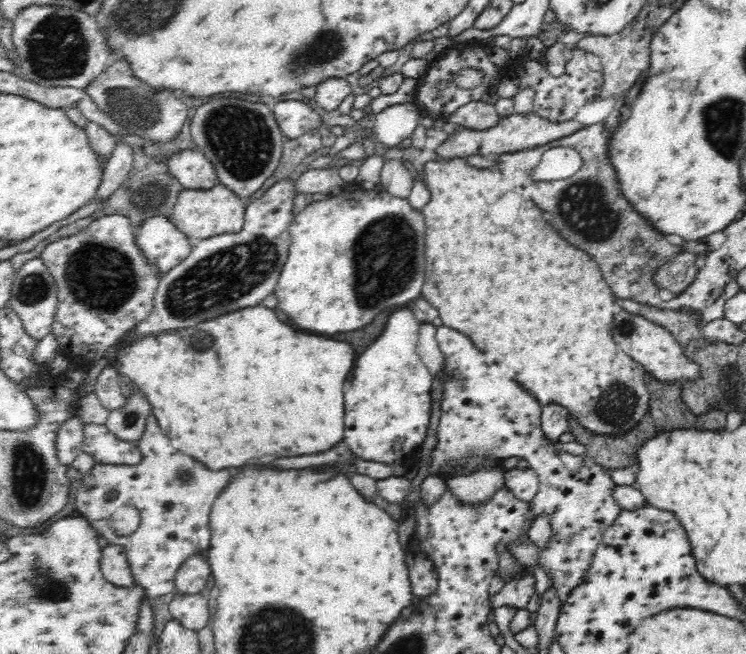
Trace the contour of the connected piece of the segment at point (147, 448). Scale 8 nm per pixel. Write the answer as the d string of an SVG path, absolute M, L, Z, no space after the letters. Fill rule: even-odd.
M152 412L145 421L144 434L136 444L143 454L142 460L134 466L95 464L78 482L75 504L76 510L108 544L126 549L136 584L143 588L146 598L154 599L175 589L176 571L190 555L205 553L209 548L211 508L229 483L230 474L224 469L209 469L190 455L176 452ZM180 474L187 474L187 479ZM128 505L140 513L140 526L132 534L118 535L107 520L115 509Z

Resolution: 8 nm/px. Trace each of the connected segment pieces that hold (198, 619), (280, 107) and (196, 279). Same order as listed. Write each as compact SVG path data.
M177 593L169 605L169 616L178 620L187 630L196 632L210 624L209 600L206 593Z
M284 100L272 106L272 113L279 122L283 136L294 140L323 124L320 116L310 105L298 100Z
M290 178L280 180L245 208L245 223L240 232L216 235L194 242L190 255L160 279L150 314L134 328L136 338L157 335L162 331L182 329L186 326L192 327L238 308L260 305L268 294L274 292L278 278L288 261L291 248L289 228L294 218L292 210L294 210L296 194L294 180Z

